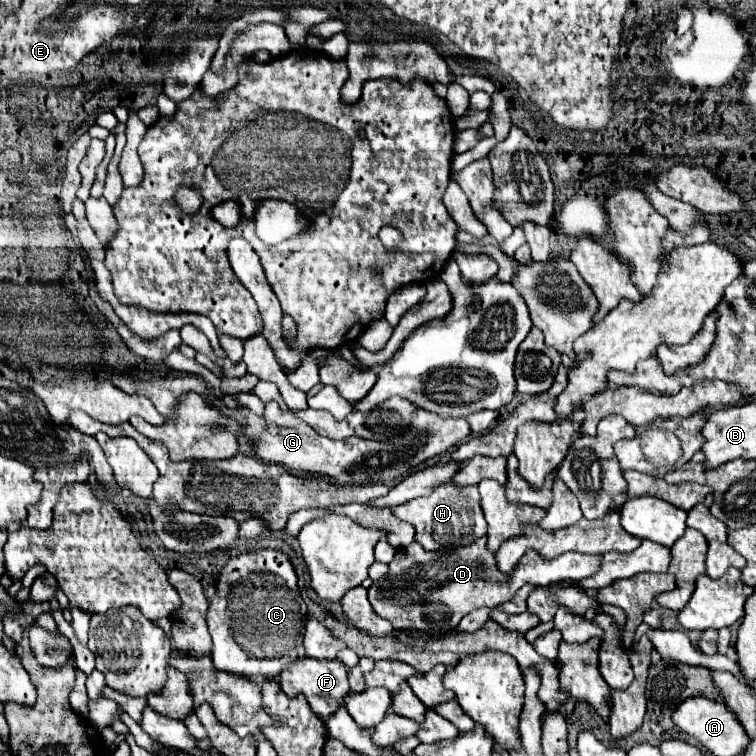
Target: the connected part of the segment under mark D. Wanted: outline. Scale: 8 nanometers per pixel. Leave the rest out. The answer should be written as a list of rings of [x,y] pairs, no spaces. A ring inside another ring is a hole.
[[[485,538],[473,542],[471,546],[449,550],[445,554],[425,552],[417,542],[399,548],[389,564],[389,574],[373,582],[369,588],[369,602],[377,616],[389,620],[395,630],[417,628],[425,632],[447,632],[455,628],[463,616],[477,608],[495,608],[507,602],[523,584],[547,586],[559,580],[579,580],[595,574],[599,570],[599,558],[591,554],[561,554],[551,562],[539,558],[539,554],[525,554],[519,562],[519,570],[511,578],[503,578],[495,570],[495,556],[487,550]]]

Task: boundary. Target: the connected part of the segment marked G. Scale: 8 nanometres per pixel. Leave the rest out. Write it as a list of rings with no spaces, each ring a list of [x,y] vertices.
[[[269,402],[263,418],[269,424],[269,430],[263,438],[253,440],[257,458],[285,464],[291,472],[299,476],[333,476],[341,486],[345,484],[367,484],[367,482],[389,482],[401,476],[409,476],[411,468],[419,466],[427,458],[439,456],[455,448],[461,440],[471,434],[471,428],[465,418],[439,418],[437,414],[427,414],[419,410],[413,418],[407,434],[399,436],[393,442],[373,442],[363,438],[347,438],[347,440],[329,440],[309,428],[303,420],[295,418],[289,410],[281,412],[277,402]]]

